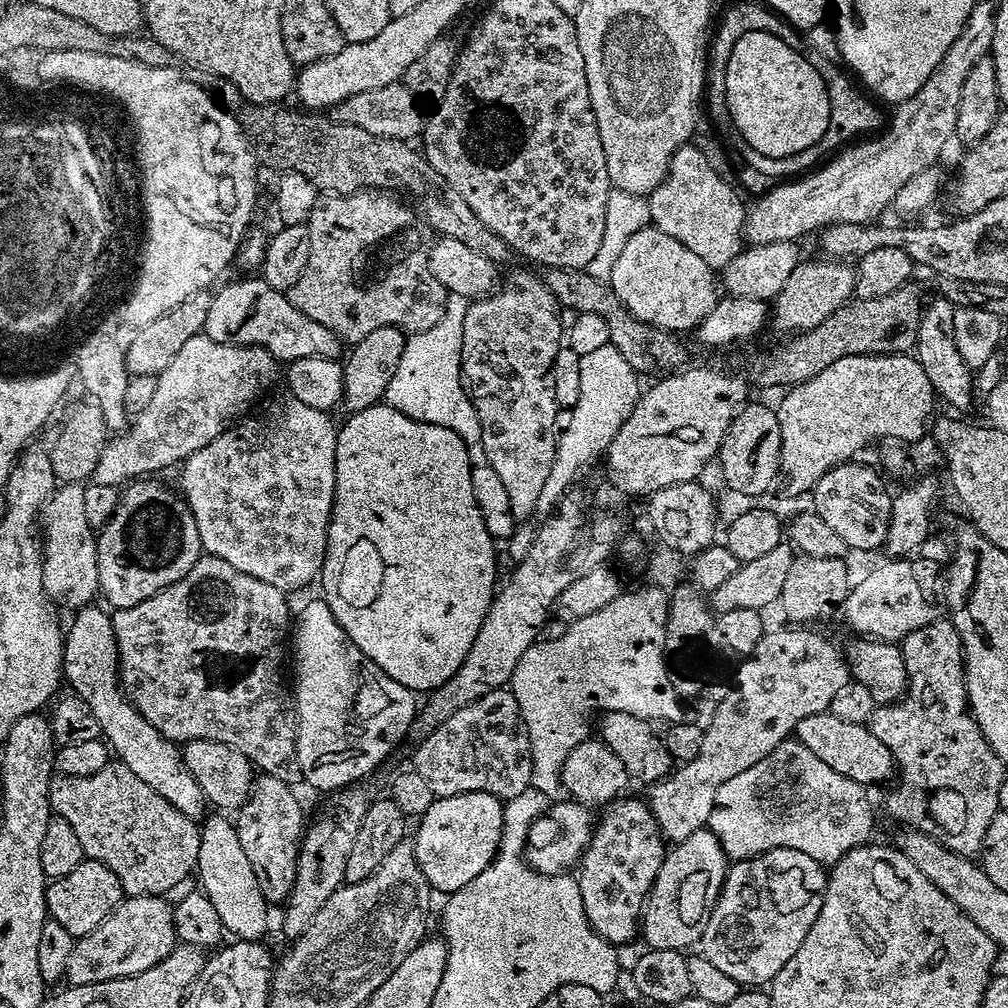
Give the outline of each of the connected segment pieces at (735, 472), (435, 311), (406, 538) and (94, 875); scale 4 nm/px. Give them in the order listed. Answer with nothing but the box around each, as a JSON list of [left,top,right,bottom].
[[718,404,780,496],[288,190,446,342],[318,402,498,694],[44,859,125,938]]

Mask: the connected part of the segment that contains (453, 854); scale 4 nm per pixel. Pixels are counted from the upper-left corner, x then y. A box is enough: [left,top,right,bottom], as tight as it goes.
[414,792,504,894]

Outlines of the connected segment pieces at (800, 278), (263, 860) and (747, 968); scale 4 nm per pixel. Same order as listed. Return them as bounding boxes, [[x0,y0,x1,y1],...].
[[774,259,856,330],[234,774,306,906],[699,848,826,986]]

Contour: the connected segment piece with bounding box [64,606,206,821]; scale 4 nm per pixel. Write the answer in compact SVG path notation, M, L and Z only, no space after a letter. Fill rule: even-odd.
M89 606L79 609L73 615L76 617L73 618L72 625L67 625L66 628L64 663L67 675L68 672L72 675L73 688L71 689L75 695L80 696L88 703L90 710L94 710L94 718L98 718L98 726L103 739L107 741L115 755L116 752L120 755L117 756L119 763L130 766L130 770L134 770L134 774L138 774L138 778L142 778L142 782L146 782L146 786L150 786L150 790L158 790L158 794L162 794L162 798L166 798L166 802L170 802L178 810L182 810L182 814L186 814L194 821L199 821L205 815L206 797L204 791L200 788L196 776L184 764L181 749L173 741L167 740L161 732L154 730L154 726L150 726L150 722L146 722L146 718L142 718L140 711L128 703L127 695L121 690L118 681L116 639L112 630L112 617L107 611L104 613L102 609L96 607Z

